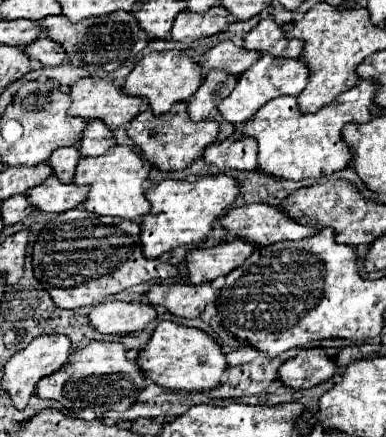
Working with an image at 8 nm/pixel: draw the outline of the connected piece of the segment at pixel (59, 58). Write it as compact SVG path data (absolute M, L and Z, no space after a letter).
M41 37L41 39L33 41L31 45L27 45L25 53L31 61L35 61L39 65L61 65L67 61L65 49L47 37Z

